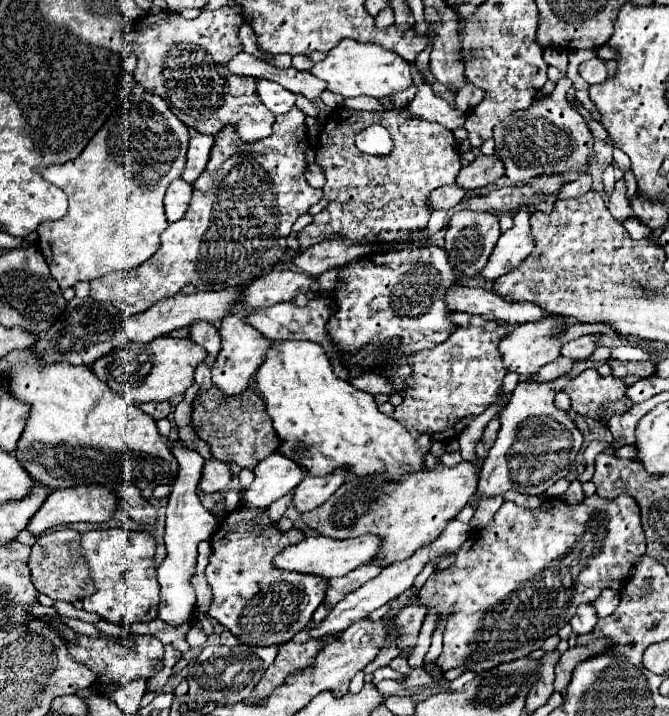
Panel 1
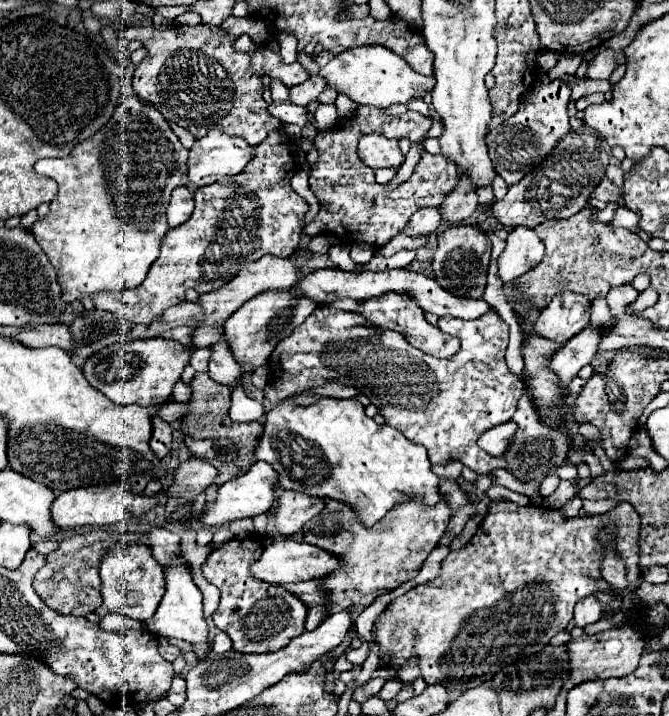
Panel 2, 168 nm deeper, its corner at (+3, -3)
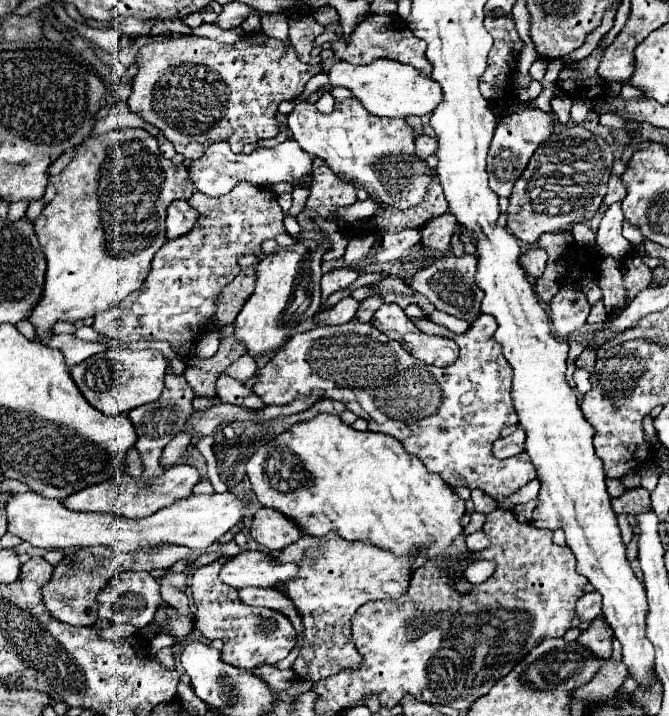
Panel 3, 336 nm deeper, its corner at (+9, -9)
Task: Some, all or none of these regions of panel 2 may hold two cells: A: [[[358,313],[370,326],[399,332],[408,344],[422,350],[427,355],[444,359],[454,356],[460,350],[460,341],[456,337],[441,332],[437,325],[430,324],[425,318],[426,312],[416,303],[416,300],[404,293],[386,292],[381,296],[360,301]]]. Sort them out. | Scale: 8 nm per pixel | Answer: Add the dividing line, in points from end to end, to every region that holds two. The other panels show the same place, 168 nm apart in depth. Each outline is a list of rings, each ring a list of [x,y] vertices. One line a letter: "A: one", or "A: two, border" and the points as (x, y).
A: one

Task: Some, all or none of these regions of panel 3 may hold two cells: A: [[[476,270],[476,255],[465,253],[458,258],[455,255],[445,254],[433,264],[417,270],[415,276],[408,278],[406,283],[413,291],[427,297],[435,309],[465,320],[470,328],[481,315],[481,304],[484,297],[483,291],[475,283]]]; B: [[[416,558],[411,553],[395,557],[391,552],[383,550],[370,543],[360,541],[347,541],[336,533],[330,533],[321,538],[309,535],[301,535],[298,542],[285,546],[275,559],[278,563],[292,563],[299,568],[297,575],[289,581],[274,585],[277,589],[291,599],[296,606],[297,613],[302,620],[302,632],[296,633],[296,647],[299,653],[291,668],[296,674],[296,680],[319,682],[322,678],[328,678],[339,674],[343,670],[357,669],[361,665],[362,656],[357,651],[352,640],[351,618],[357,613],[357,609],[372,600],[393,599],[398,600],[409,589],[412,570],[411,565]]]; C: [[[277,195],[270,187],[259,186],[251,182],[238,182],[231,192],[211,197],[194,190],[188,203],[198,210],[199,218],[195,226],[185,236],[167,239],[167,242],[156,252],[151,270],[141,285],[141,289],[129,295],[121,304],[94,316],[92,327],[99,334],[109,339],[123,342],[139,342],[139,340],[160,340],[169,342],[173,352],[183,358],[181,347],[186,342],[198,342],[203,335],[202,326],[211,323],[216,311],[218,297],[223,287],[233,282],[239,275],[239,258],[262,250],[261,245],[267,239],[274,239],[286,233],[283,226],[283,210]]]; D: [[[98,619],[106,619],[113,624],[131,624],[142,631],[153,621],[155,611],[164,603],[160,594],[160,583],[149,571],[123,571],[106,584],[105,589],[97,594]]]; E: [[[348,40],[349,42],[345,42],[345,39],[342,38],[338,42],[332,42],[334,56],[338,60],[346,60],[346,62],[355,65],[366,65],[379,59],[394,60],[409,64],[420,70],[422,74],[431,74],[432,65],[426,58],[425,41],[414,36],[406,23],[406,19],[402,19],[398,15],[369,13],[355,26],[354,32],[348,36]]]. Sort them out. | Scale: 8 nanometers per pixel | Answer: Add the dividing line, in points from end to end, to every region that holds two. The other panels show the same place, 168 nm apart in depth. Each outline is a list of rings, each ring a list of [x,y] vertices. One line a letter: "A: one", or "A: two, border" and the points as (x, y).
A: one
B: one
C: one
D: one
E: one

